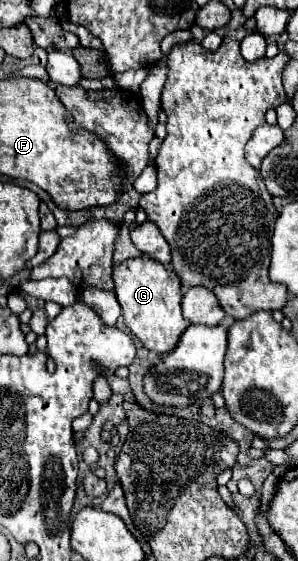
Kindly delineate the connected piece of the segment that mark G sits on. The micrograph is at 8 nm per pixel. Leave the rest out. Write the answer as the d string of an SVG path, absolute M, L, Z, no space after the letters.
M136 257L114 265L112 277L116 285L114 293L122 307L126 327L142 341L146 349L162 355L170 353L176 347L182 331L190 325L180 313L182 289L178 275L172 273L170 267L160 265L150 257Z

